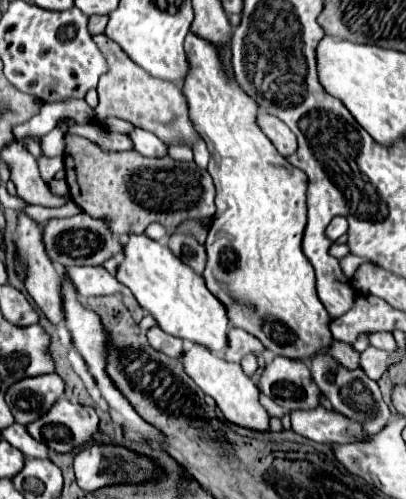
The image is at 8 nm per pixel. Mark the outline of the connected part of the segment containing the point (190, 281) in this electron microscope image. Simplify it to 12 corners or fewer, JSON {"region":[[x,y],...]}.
{"region":[[125,244],[117,278],[163,332],[227,350],[225,304],[169,246]]}

